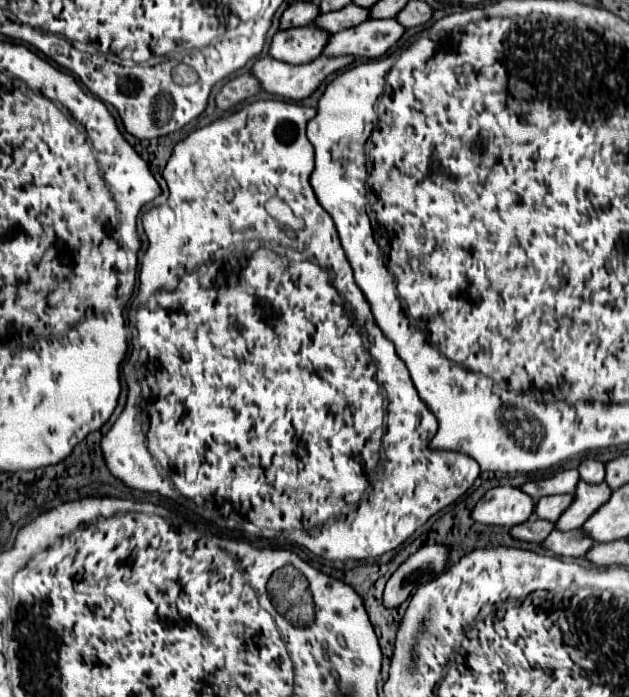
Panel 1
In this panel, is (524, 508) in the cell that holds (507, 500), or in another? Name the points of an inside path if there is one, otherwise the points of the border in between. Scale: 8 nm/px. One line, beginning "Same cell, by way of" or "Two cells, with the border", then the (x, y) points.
Same cell, by way of (525, 505)

